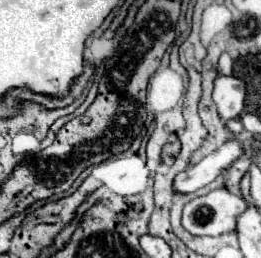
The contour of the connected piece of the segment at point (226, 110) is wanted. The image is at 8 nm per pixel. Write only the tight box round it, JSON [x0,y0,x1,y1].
[213,74,245,120]

